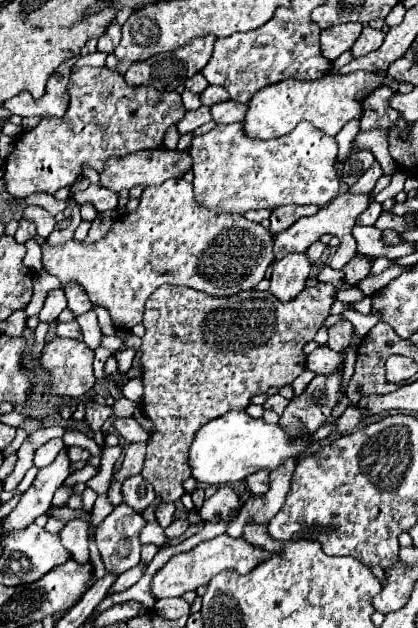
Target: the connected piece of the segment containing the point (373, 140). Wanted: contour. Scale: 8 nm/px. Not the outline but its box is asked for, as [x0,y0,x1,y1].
[353,130,397,174]

